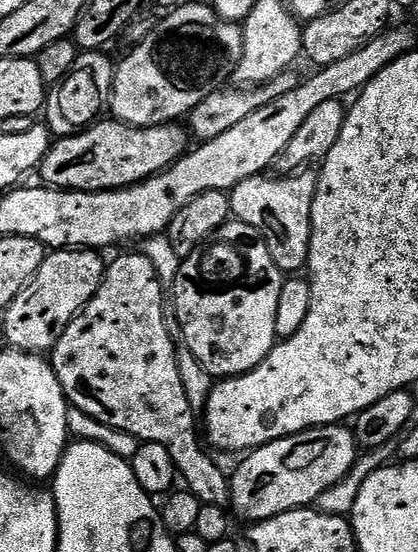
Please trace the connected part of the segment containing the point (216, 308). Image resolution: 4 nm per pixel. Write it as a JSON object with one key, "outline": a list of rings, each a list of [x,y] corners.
{"outline":[[[232,219],[226,221],[215,234],[221,239],[229,239],[231,243],[241,243],[239,249],[249,257],[247,261],[253,273],[245,279],[249,285],[235,285],[237,291],[209,293],[199,283],[199,275],[193,273],[197,265],[197,251],[193,251],[180,260],[179,271],[174,274],[173,296],[177,320],[181,325],[182,344],[193,353],[210,377],[226,379],[253,371],[277,343],[277,298],[281,295],[285,274],[277,267],[273,255],[269,255],[267,241],[257,227]]]}

